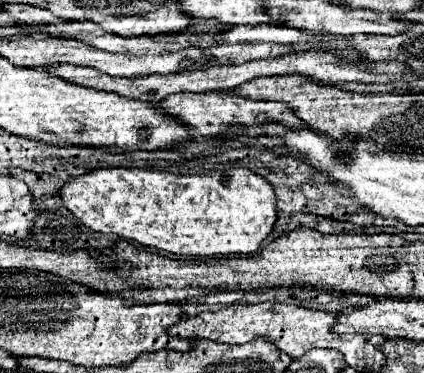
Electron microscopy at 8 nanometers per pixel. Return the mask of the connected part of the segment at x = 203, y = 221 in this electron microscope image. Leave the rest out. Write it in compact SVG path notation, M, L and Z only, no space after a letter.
M102 168L70 178L60 190L64 206L90 230L158 248L178 256L256 254L276 222L276 196L268 180L248 168L214 170L202 176L184 176L140 168Z

